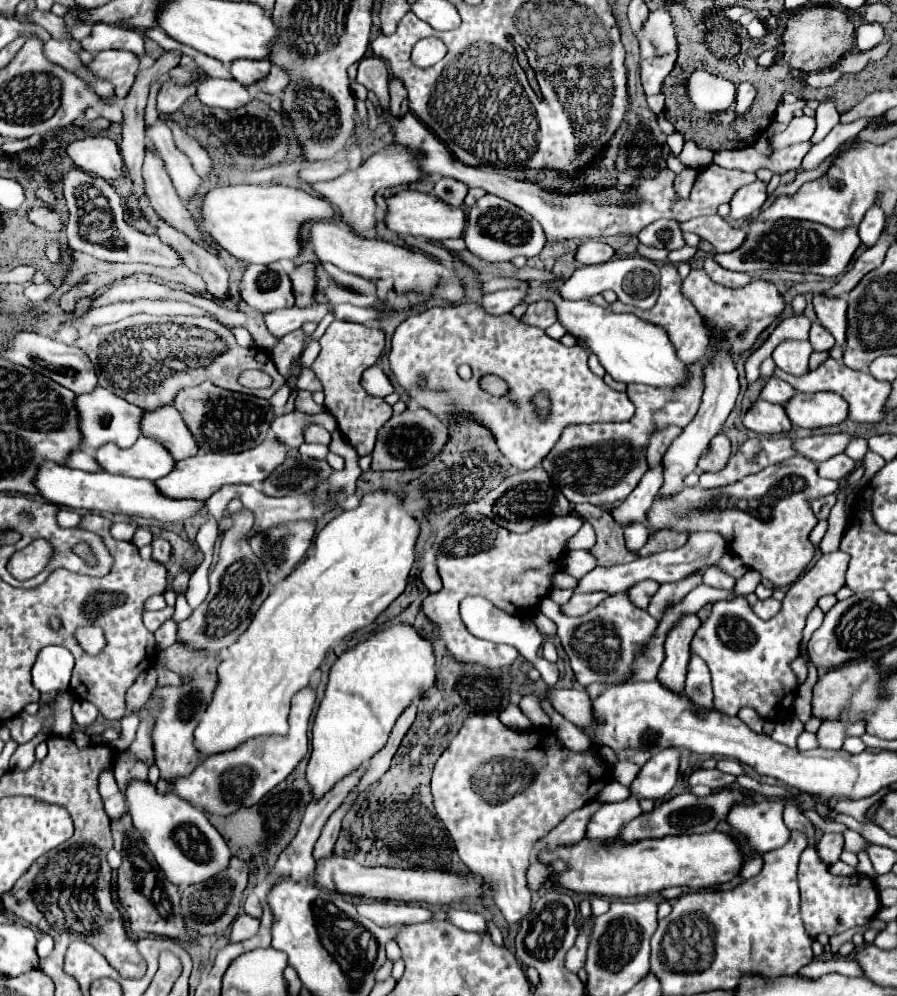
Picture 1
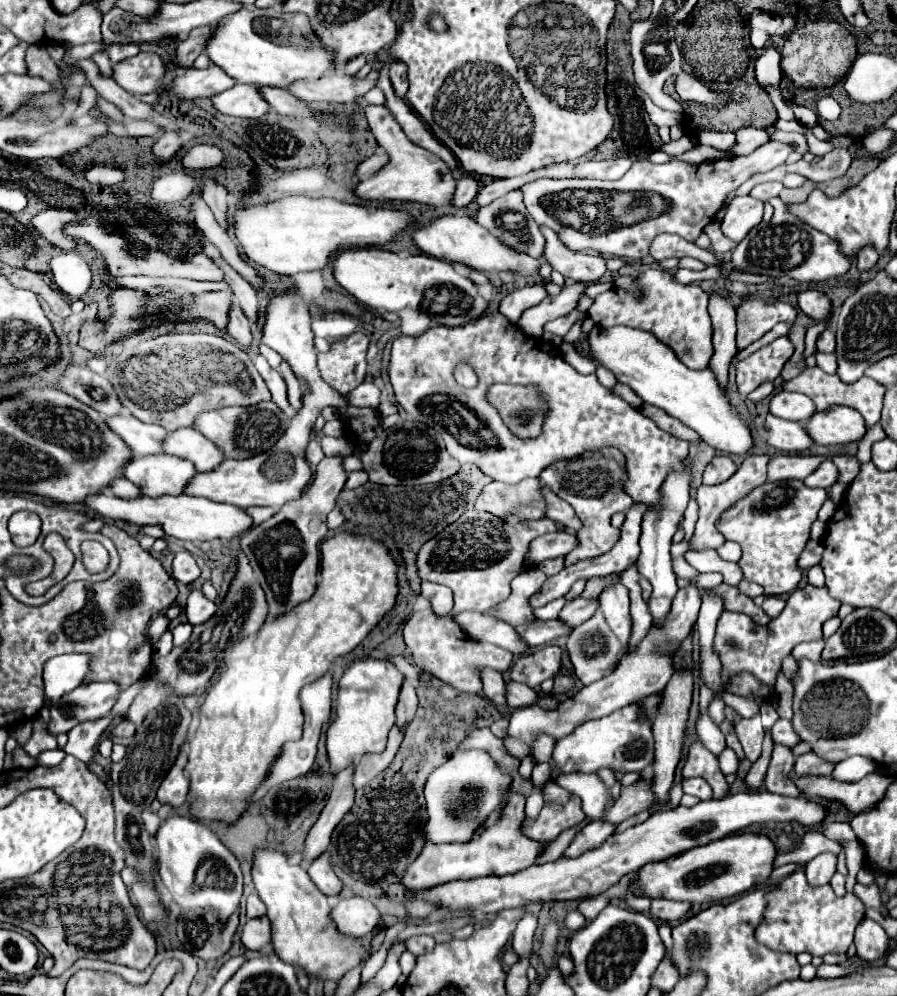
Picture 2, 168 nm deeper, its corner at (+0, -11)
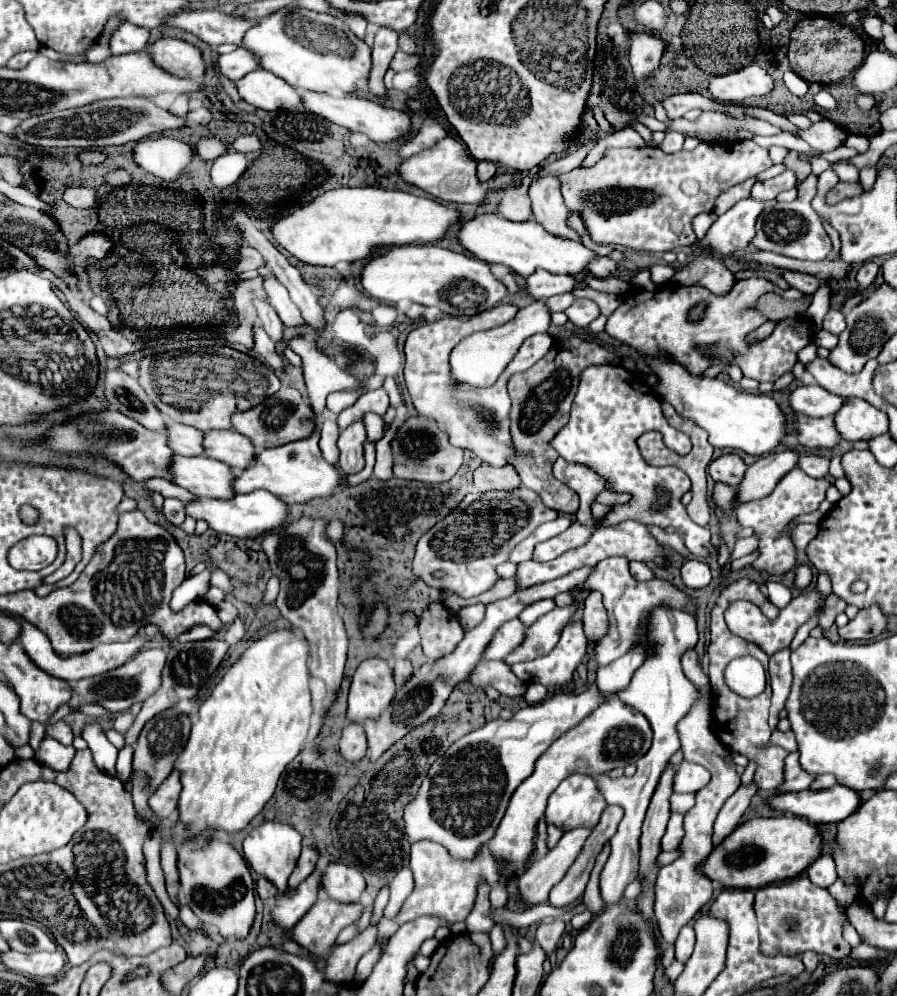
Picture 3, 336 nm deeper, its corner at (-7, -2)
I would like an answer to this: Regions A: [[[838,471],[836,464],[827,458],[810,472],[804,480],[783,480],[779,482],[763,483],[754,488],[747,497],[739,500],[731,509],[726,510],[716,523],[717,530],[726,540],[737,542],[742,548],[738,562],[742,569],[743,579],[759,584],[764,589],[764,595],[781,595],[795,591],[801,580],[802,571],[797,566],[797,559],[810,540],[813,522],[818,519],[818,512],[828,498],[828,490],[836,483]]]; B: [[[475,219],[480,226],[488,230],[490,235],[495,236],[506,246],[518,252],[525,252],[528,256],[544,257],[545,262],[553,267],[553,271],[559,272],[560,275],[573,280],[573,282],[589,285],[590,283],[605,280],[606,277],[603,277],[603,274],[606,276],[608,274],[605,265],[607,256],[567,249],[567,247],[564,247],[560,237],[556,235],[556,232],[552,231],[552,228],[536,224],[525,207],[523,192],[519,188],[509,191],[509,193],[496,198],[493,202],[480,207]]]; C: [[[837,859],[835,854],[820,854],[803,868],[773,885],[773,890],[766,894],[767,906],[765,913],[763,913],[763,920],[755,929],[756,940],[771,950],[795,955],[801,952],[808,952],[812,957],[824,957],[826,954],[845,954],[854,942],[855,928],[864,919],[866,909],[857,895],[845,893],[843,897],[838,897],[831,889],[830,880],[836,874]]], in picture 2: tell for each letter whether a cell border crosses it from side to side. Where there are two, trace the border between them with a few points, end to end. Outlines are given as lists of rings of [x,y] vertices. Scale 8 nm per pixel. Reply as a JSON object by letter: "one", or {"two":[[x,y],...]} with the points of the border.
{"A":{"two":[[801,481],[809,487],[820,487],[827,491]]},"B":{"two":[[540,225],[539,231],[544,240],[544,256]]},"C":{"two":[[803,868],[804,876],[809,884],[814,886],[829,885]]}}

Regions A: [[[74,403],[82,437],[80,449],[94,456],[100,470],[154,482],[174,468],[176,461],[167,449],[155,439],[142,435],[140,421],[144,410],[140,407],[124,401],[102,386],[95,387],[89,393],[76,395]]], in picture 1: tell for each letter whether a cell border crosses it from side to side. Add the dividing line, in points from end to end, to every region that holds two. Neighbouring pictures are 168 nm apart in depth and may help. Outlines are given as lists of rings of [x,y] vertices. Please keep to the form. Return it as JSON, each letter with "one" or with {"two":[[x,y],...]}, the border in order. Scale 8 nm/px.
{"A":{"two":[[141,433],[129,446],[122,447],[111,441],[101,444],[93,454]]}}

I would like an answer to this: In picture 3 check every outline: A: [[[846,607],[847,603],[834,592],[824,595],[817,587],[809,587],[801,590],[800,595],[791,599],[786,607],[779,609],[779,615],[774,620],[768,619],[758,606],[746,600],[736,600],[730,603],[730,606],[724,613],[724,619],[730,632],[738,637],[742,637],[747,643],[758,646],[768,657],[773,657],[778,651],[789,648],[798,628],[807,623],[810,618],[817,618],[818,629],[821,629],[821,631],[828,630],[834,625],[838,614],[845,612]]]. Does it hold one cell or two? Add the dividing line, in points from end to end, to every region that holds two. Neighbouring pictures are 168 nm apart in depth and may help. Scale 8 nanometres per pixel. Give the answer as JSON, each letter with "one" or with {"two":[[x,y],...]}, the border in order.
{"A":"one"}

